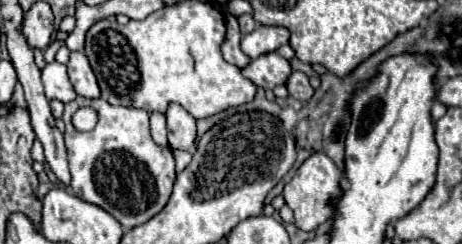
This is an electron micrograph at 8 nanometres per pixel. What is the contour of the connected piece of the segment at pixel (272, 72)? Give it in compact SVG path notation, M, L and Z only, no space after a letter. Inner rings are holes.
M269 52L269 54L261 54L259 58L251 60L249 66L245 66L241 72L255 86L273 90L275 86L279 86L287 80L287 76L291 74L291 66L277 52Z

